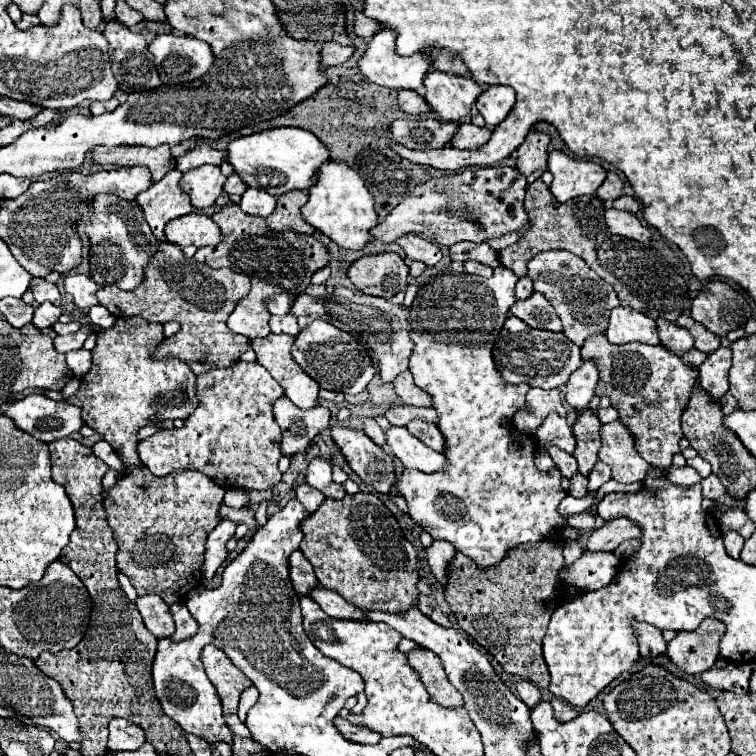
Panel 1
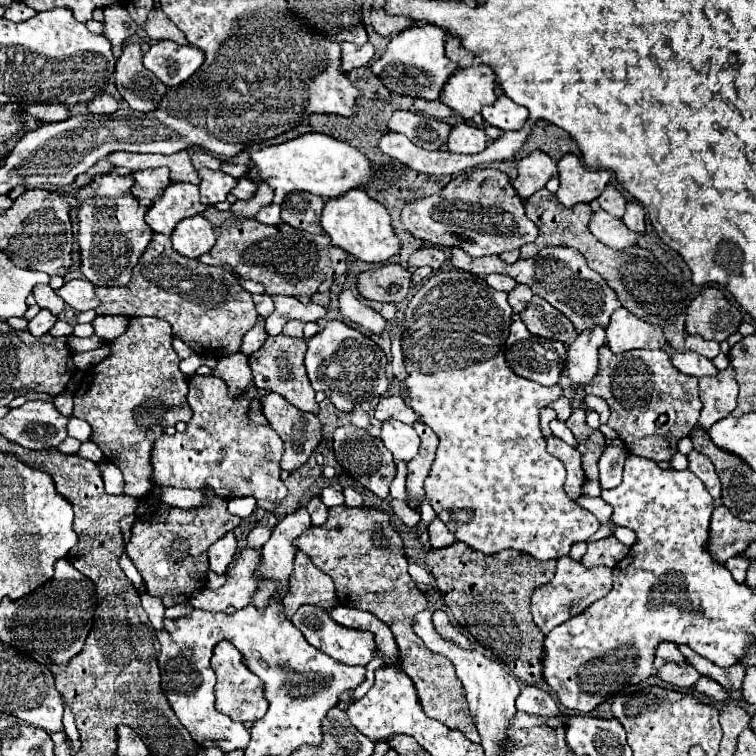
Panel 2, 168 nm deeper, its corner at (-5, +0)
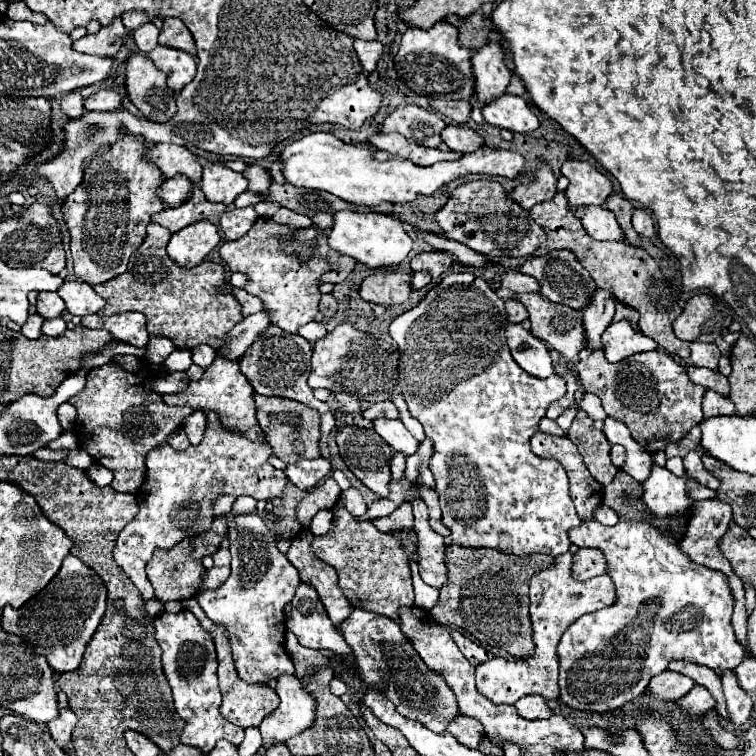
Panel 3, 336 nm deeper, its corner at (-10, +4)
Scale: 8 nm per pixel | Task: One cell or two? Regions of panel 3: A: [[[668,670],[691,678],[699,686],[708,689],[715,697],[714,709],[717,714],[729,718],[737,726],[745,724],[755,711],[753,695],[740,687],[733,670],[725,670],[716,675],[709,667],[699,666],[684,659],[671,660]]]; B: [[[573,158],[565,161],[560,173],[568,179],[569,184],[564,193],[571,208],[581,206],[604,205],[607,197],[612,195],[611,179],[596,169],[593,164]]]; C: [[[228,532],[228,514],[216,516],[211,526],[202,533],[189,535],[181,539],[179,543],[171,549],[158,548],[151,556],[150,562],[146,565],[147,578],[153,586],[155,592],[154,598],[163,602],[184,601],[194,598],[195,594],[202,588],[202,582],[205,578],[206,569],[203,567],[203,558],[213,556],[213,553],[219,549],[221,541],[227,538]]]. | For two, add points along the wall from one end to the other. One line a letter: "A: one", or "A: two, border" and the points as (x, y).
A: two, border (720, 675), (721, 690), (728, 717)
B: one
C: one

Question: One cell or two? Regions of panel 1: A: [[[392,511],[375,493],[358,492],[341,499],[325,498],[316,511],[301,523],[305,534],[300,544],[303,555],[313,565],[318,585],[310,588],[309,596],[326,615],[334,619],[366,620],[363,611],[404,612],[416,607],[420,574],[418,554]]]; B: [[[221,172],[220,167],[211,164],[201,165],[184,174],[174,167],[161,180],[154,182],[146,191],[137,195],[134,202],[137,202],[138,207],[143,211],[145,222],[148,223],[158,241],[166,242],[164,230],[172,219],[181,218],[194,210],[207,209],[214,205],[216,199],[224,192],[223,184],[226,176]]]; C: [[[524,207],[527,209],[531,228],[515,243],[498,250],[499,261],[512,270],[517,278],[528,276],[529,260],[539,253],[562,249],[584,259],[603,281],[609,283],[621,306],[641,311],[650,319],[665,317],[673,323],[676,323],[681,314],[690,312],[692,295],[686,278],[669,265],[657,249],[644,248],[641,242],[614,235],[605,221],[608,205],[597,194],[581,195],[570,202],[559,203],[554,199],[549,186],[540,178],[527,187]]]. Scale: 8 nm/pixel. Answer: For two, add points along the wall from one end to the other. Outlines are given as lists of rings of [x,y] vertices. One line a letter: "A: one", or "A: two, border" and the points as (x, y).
A: two, border (318, 584), (336, 590), (349, 602), (363, 610)
B: two, border (182, 174), (178, 184), (180, 189), (189, 198), (189, 202), (194, 209)
C: one

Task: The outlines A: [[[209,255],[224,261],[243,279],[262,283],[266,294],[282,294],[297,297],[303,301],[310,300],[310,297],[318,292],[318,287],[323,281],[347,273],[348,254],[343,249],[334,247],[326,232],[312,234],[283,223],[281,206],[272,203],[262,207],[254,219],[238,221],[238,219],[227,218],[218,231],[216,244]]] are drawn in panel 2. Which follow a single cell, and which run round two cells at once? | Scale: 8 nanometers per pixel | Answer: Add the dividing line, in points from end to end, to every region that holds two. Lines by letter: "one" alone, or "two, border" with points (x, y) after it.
A: two, border (255, 218), (263, 224), (278, 225), (282, 223)

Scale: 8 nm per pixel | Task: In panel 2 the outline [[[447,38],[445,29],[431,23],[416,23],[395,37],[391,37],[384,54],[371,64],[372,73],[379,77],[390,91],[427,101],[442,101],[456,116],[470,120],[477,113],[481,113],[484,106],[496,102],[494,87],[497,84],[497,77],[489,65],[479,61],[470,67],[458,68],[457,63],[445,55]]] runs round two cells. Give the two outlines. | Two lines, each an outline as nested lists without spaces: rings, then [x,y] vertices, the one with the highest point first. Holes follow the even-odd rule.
[[[416,23],[395,37],[391,37],[384,54],[371,64],[372,73],[379,77],[390,91],[427,101],[439,100],[448,79],[458,70],[457,63],[445,55],[447,38],[445,29],[431,23]]]
[[[475,62],[470,67],[458,68],[448,79],[439,101],[444,102],[457,116],[470,120],[481,113],[484,106],[496,102],[494,87],[497,77],[489,65]]]

